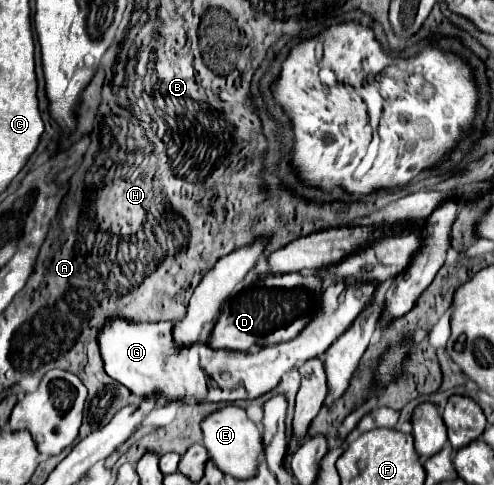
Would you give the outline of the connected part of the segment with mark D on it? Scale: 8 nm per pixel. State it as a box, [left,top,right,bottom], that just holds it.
[208,274,320,350]

